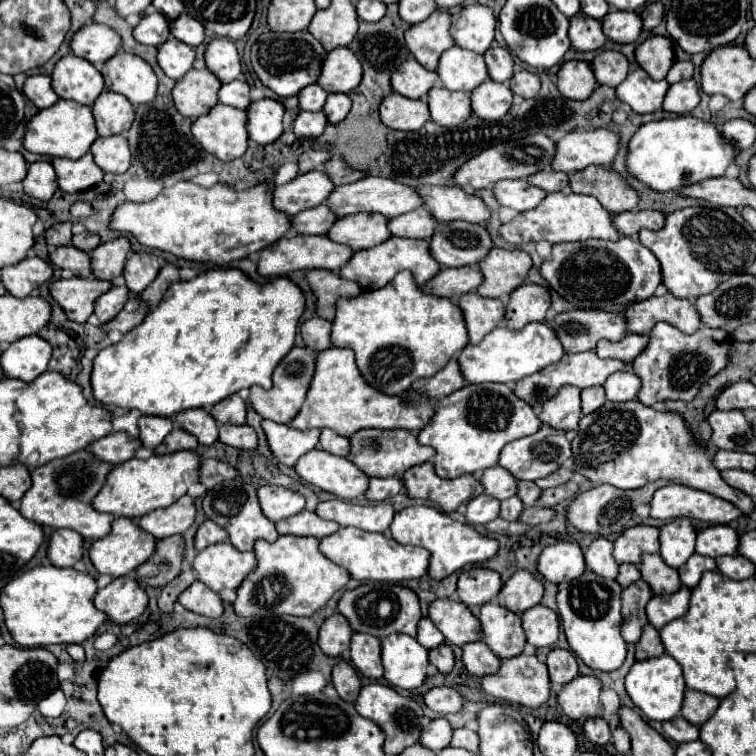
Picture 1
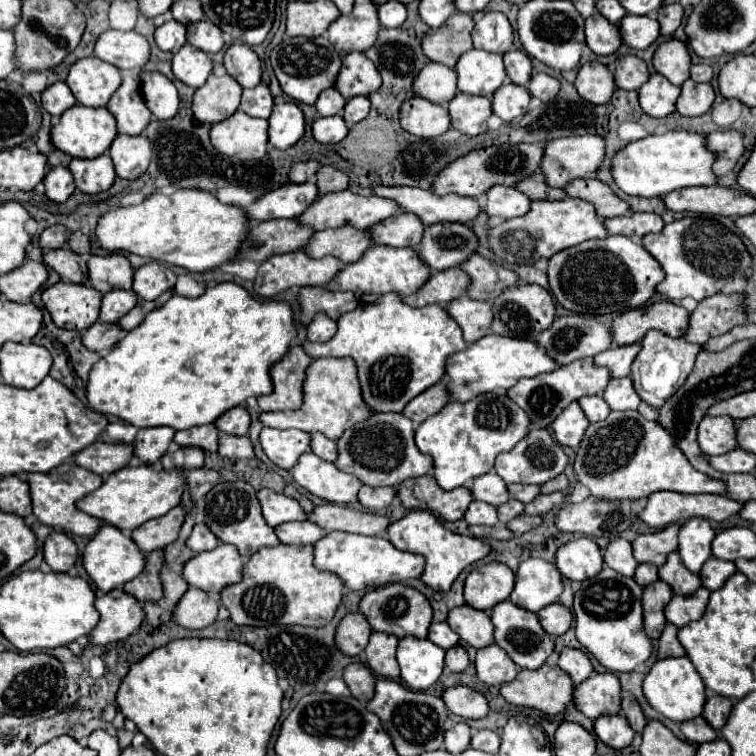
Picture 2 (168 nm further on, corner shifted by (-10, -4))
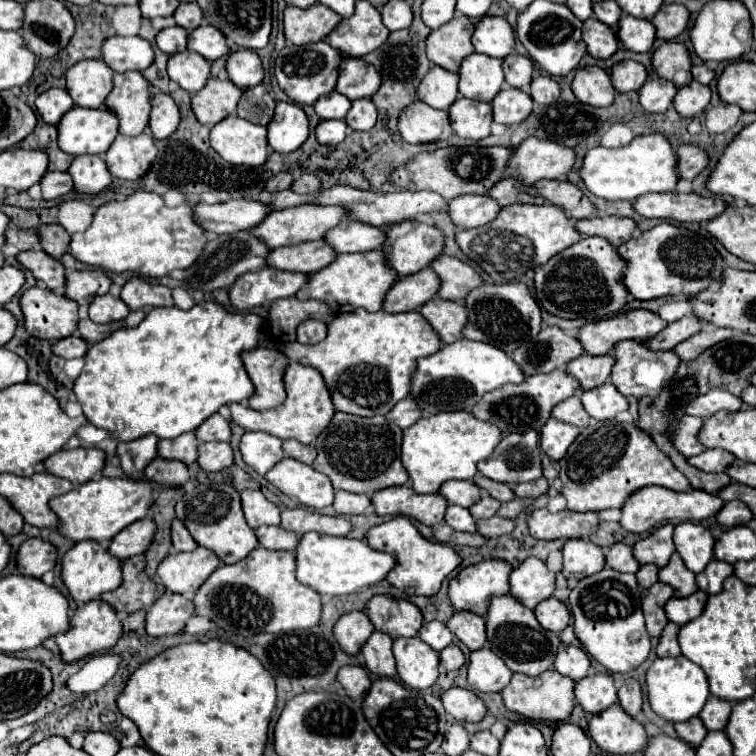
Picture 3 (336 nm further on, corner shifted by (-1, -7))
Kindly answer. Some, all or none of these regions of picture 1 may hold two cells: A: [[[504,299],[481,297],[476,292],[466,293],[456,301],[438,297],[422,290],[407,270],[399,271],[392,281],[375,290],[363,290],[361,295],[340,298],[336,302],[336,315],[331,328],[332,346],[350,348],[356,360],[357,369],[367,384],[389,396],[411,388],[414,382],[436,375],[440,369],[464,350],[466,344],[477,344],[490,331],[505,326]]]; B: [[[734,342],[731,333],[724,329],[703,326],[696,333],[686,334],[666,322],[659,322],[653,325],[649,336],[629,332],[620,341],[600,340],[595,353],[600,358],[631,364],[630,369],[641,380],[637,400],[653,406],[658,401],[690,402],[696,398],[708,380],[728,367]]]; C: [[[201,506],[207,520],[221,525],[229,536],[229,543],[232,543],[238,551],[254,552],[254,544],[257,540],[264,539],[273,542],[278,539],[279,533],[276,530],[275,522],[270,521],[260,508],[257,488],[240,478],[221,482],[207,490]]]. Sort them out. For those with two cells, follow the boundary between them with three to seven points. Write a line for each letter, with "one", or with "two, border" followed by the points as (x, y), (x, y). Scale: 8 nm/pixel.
A: two, border (456, 301), (456, 305), (463, 314), (469, 343)
B: two, border (649, 336), (647, 344), (631, 363)
C: one

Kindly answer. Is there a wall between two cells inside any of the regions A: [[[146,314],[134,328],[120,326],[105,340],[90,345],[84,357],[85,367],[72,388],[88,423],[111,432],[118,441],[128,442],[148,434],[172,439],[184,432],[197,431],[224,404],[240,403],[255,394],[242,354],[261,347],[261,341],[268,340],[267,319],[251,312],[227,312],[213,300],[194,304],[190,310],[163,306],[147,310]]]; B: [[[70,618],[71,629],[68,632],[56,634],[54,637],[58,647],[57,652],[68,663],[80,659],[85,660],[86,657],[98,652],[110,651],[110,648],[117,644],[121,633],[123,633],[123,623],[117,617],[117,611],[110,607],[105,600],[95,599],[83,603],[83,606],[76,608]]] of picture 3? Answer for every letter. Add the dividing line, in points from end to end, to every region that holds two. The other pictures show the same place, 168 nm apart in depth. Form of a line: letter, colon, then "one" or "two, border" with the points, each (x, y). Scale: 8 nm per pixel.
A: one
B: one

